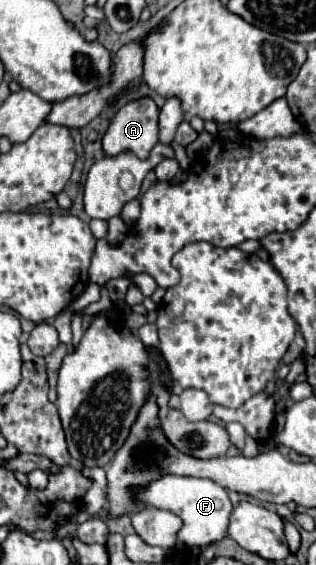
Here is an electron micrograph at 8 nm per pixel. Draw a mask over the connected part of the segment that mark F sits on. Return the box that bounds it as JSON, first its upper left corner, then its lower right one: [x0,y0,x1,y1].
[137,475,233,547]

